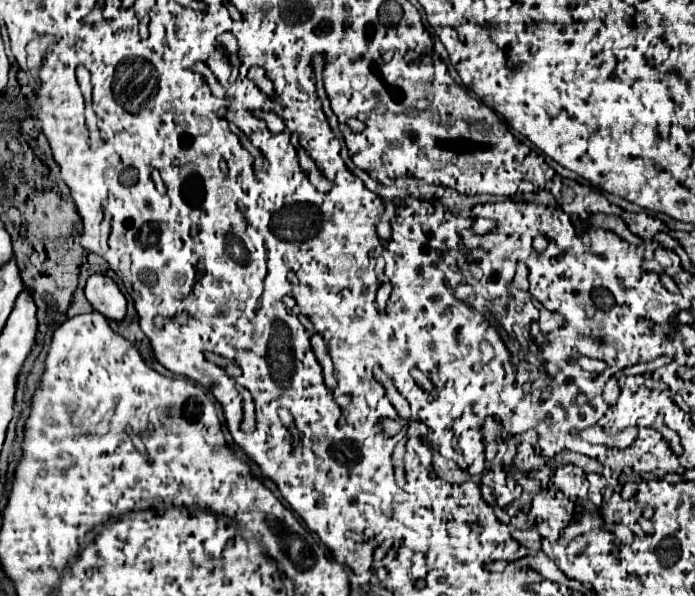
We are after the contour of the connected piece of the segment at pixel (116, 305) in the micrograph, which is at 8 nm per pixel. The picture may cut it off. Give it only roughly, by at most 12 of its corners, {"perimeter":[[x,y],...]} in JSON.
{"perimeter":[[92,275],[84,295],[94,311],[120,321],[126,299],[106,275]]}

